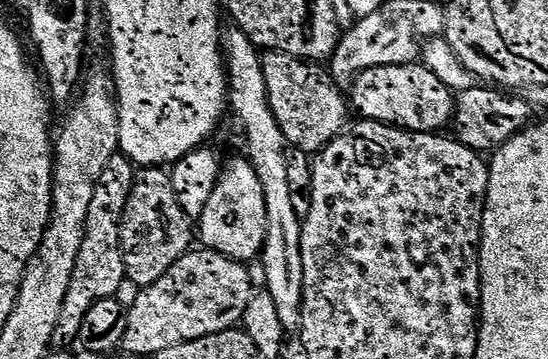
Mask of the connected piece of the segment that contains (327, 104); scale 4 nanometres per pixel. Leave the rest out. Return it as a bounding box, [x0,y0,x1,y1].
[260,52,346,152]

